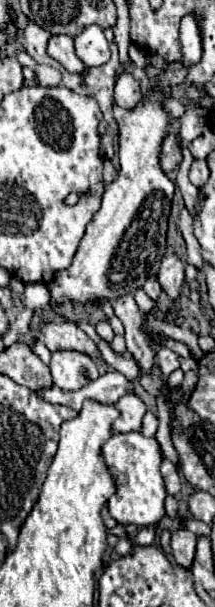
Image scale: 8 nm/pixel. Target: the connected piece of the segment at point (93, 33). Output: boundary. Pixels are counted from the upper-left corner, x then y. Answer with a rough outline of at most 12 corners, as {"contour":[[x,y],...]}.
{"contour":[[97,25],[75,37],[75,53],[85,67],[109,61],[109,41]]}

